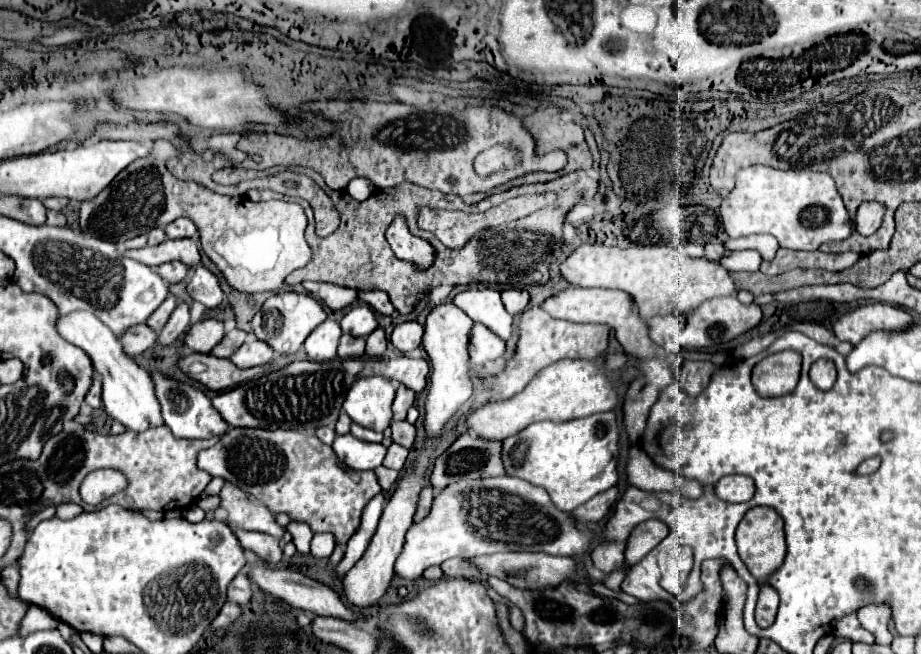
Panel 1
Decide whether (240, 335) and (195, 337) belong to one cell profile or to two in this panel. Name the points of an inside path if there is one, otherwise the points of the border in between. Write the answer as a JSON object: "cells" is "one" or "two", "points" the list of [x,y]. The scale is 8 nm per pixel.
{"cells":"two","points":[[210,353],[214,349],[214,346],[217,346],[222,341],[222,338],[224,338],[224,336],[227,334],[227,331]]}

